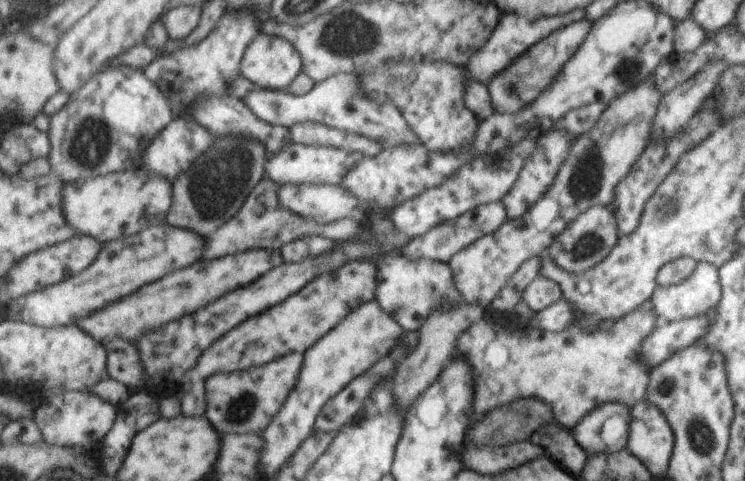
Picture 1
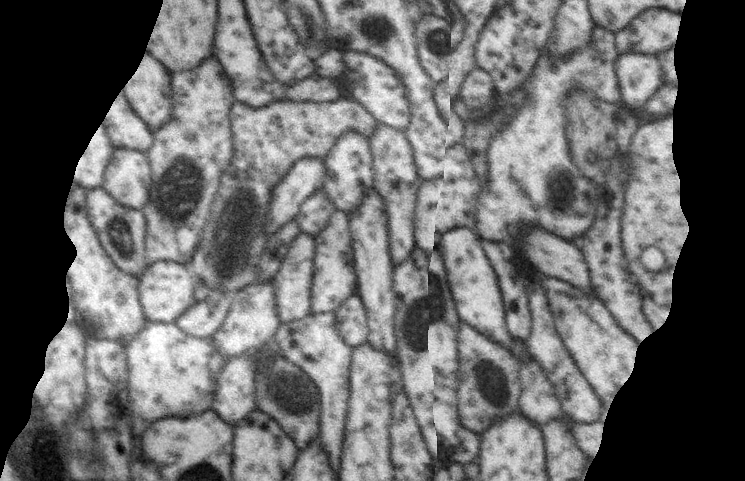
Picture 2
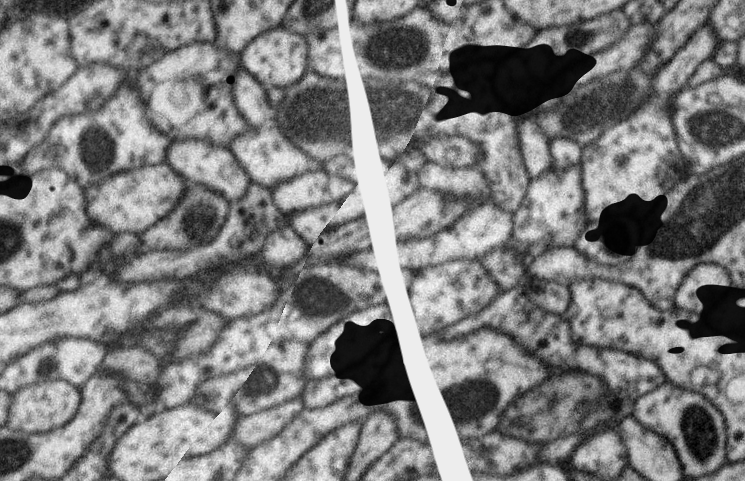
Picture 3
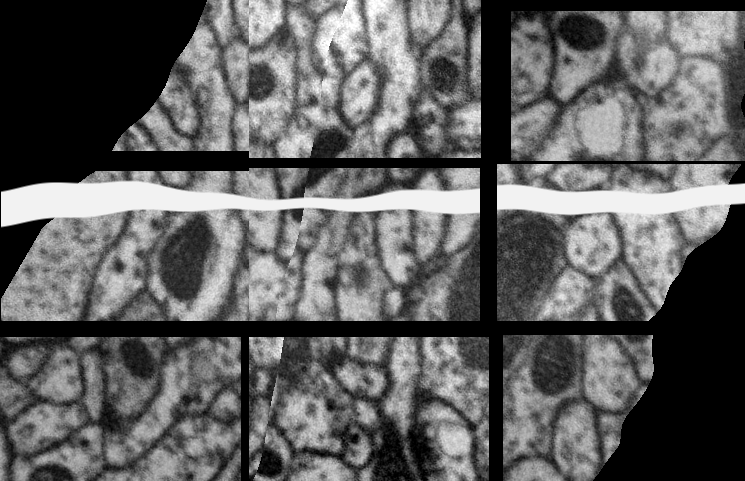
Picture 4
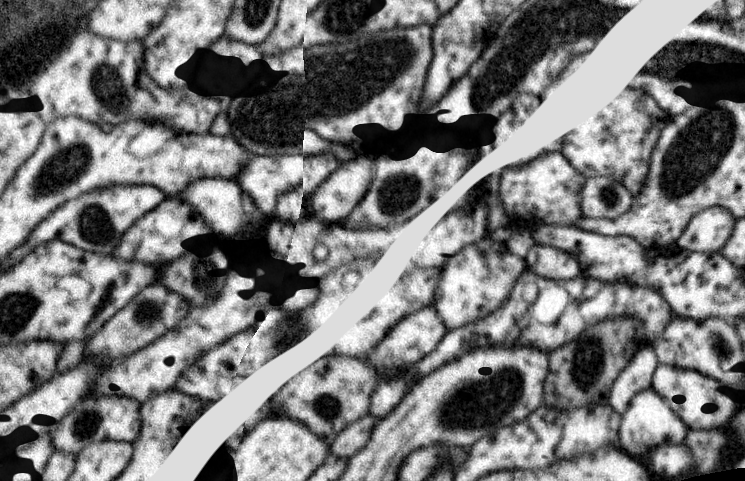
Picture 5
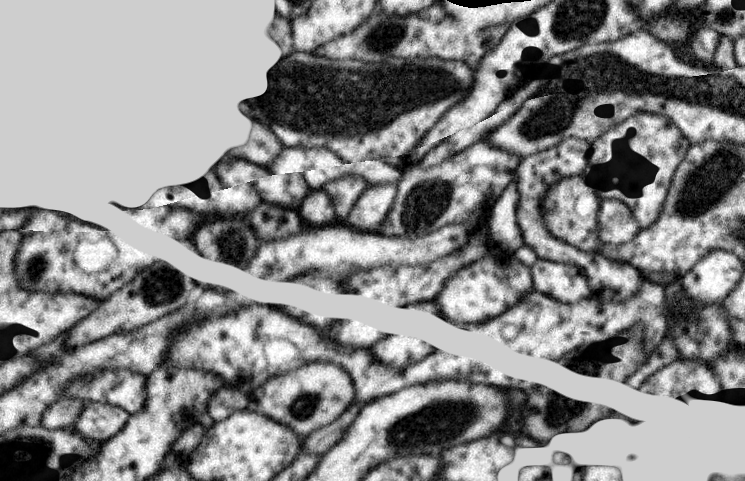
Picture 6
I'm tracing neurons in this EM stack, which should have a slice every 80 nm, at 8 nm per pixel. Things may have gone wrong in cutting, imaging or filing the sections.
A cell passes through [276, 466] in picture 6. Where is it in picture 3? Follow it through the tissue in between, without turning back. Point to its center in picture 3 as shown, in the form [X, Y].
[183, 440]

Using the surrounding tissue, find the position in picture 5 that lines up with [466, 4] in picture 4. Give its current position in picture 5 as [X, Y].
[130, 285]

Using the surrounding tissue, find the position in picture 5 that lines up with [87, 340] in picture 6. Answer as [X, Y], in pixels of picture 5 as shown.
[80, 378]

